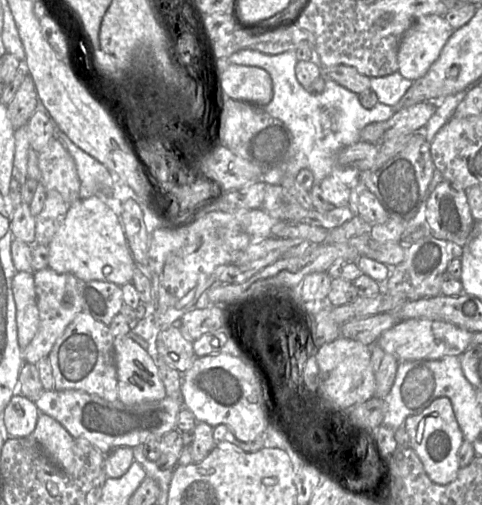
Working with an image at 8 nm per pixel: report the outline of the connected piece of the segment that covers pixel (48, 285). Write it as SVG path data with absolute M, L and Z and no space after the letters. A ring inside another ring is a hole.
M50 268L34 272L33 278L39 310L39 325L30 344L23 350L24 360L30 364L36 365L39 360L48 356L66 327L82 311L105 325L109 325L120 313L123 305L121 286L114 283L100 280L78 280L70 273L57 273Z

